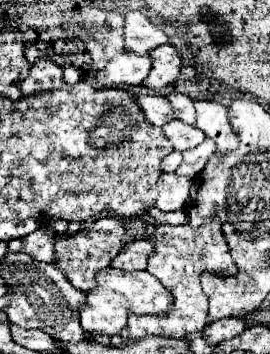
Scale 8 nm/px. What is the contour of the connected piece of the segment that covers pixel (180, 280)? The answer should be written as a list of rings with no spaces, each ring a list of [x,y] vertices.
[[[141,218],[123,220],[123,228],[127,236],[123,244],[133,240],[149,240],[155,252],[147,260],[147,272],[153,274],[171,294],[173,294],[173,310],[169,314],[129,314],[129,338],[145,338],[145,336],[165,336],[165,338],[187,338],[207,324],[207,296],[201,290],[201,274],[225,274],[235,276],[239,270],[231,258],[229,246],[221,232],[221,222],[217,218],[207,218],[199,228],[191,228],[189,224],[171,226],[171,224],[153,224],[155,232],[151,236],[143,236],[145,228],[151,222]]]

